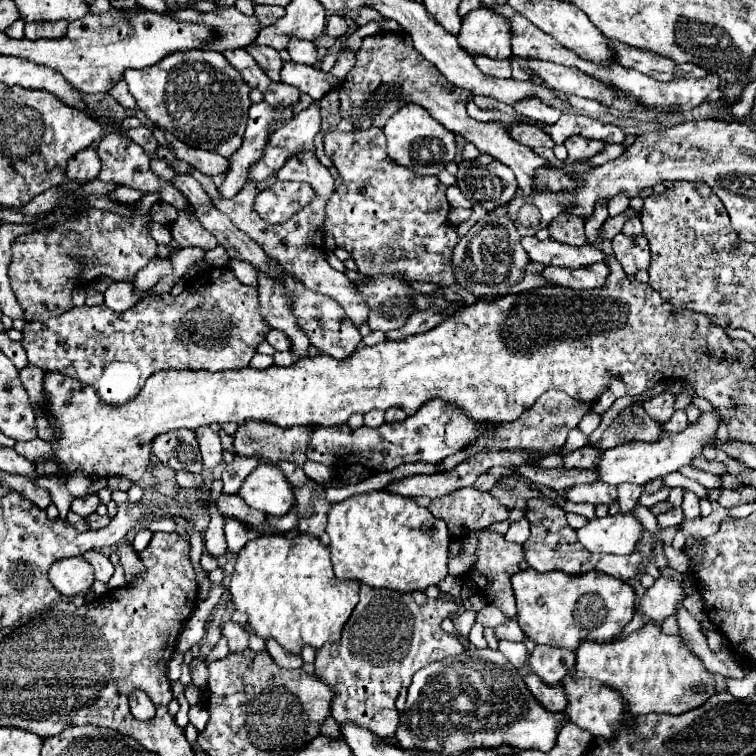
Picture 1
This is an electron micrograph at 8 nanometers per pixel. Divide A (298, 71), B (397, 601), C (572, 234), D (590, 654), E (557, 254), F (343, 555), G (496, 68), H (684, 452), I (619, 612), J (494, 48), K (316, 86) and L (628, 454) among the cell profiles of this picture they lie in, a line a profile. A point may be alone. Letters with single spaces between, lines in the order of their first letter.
A K
B
C
D
E
F
G
H L
I
J

